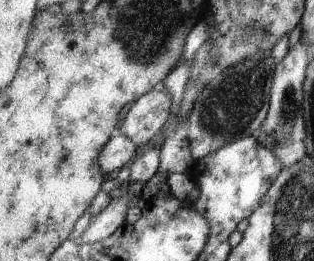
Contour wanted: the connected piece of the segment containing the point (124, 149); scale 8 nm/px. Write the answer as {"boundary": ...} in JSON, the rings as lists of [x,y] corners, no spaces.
{"boundary":[[[121,133],[114,135],[114,138],[106,143],[104,150],[100,154],[99,167],[104,174],[114,176],[133,162],[136,151],[137,146],[131,138]]]}

